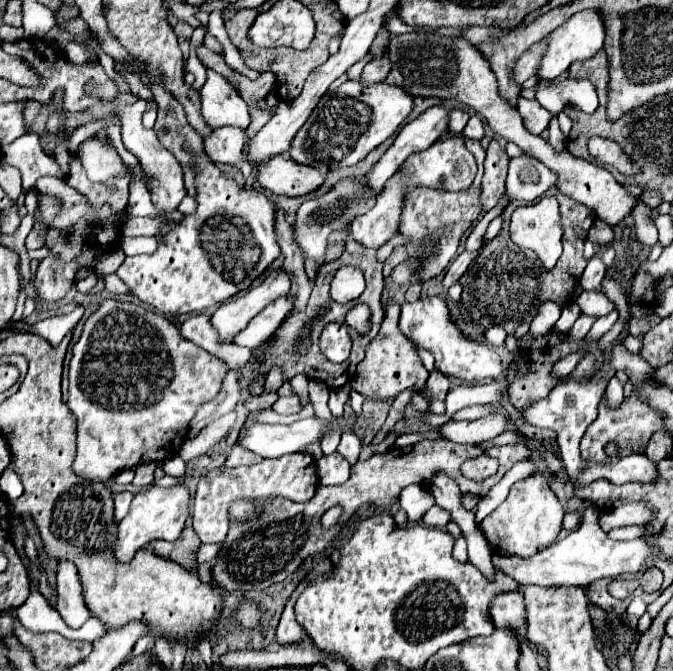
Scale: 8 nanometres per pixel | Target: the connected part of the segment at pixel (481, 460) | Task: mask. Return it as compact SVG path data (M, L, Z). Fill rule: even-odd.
M478 456L478 458L466 460L462 470L466 470L466 478L470 478L470 480L484 480L484 478L496 474L498 462L490 456Z

